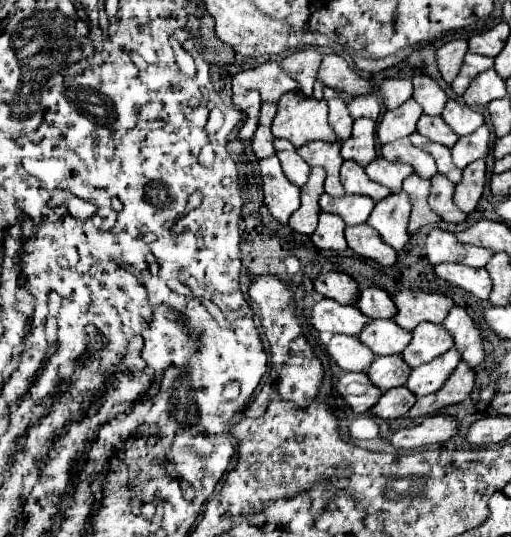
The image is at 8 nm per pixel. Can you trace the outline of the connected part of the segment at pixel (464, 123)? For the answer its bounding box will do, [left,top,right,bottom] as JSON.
[442,99,484,137]

